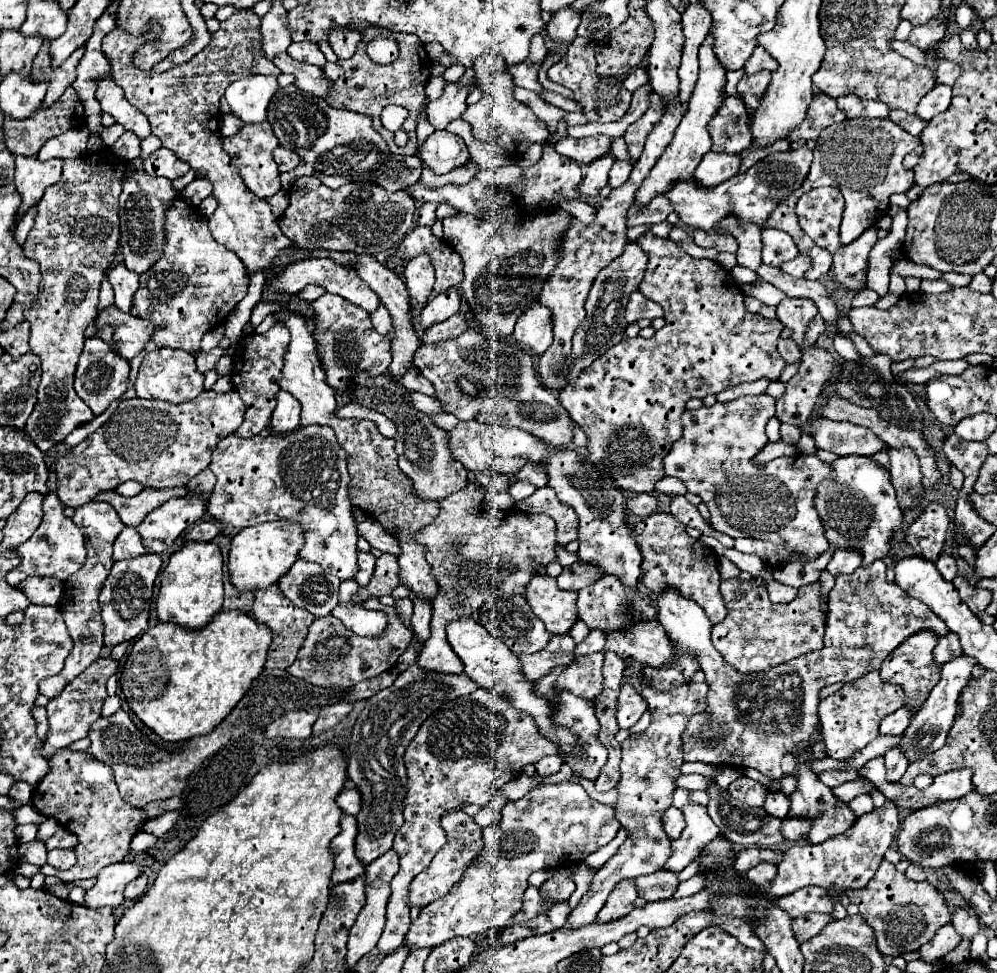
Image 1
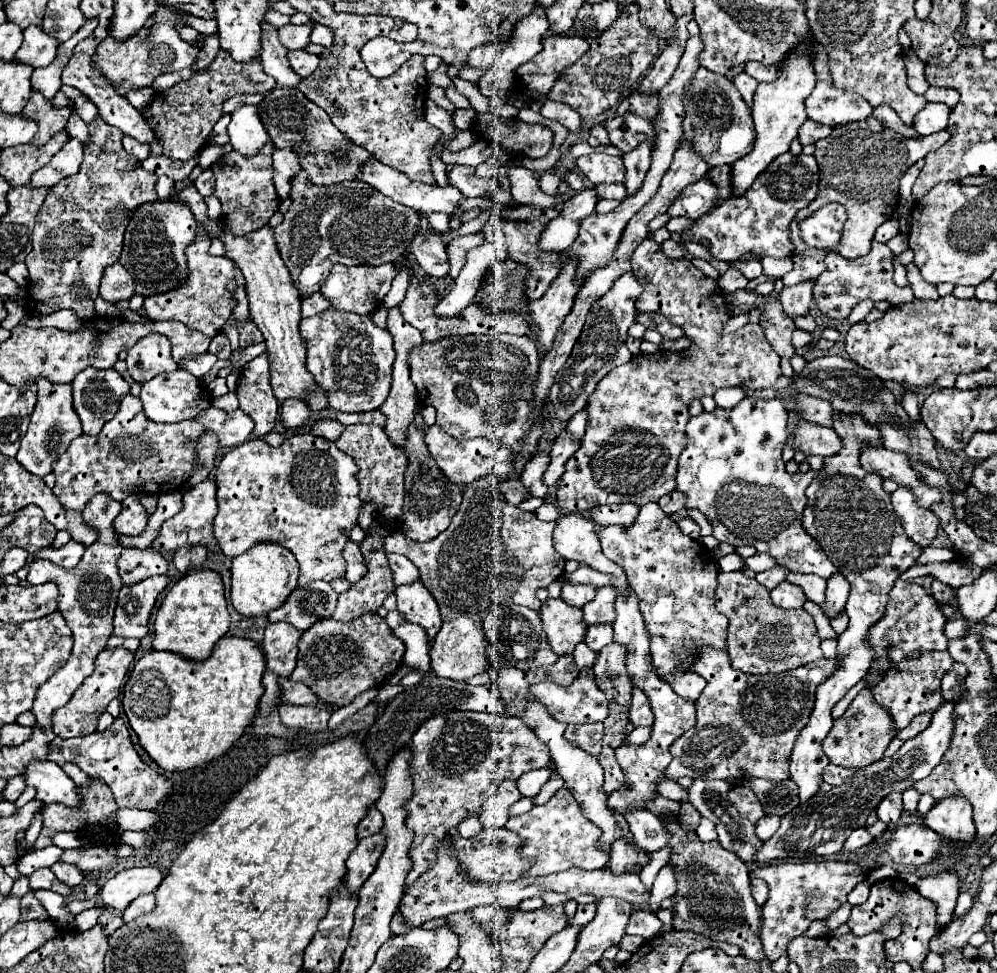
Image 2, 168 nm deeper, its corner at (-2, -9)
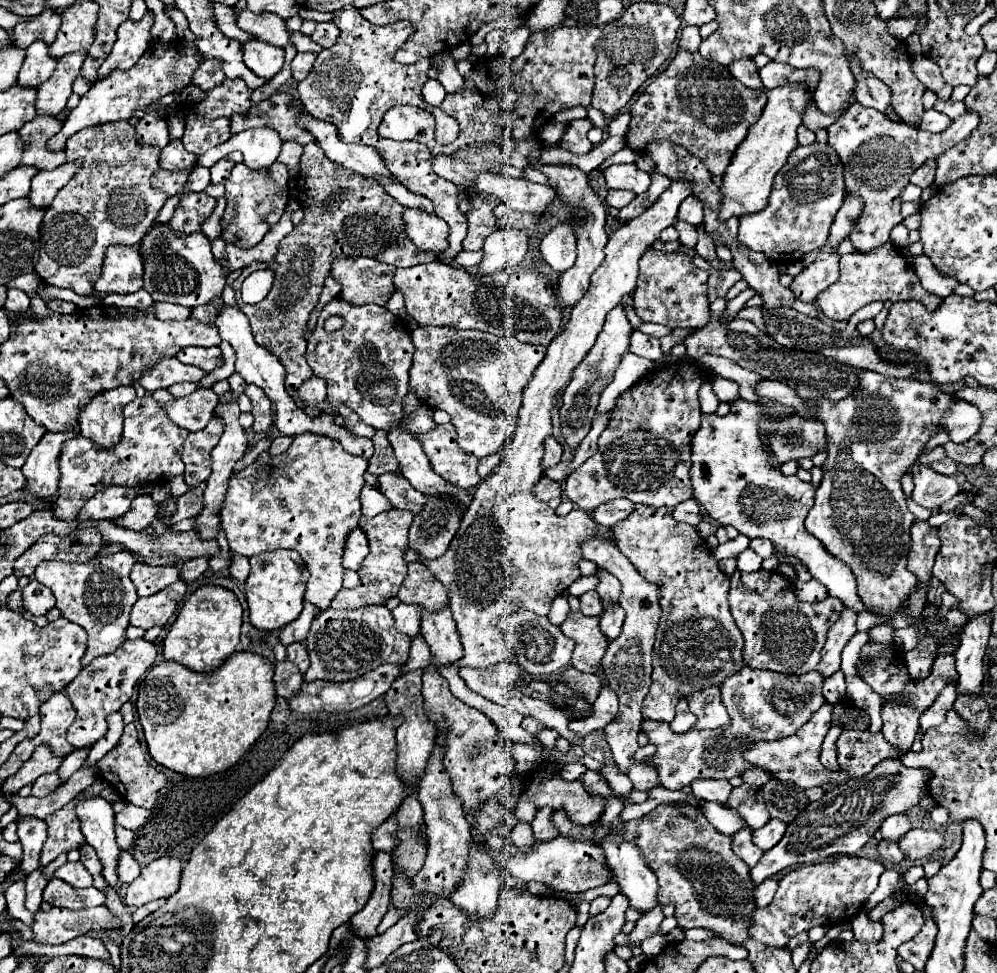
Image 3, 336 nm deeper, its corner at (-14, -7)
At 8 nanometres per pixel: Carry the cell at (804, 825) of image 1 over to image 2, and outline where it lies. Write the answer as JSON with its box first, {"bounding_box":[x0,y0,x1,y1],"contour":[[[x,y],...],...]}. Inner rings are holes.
{"bounding_box":[756,702,954,862],"contour":[[[944,702],[934,714],[932,722],[926,730],[922,730],[916,738],[906,740],[900,750],[884,758],[880,762],[874,762],[866,766],[864,770],[858,770],[848,782],[834,786],[830,792],[818,792],[808,802],[796,806],[796,810],[788,812],[782,818],[782,824],[778,832],[764,842],[760,852],[756,854],[756,862],[772,862],[772,860],[786,860],[786,858],[810,858],[814,856],[832,856],[840,852],[844,840],[850,836],[846,830],[854,830],[862,826],[862,822],[868,818],[868,814],[878,806],[880,798],[884,798],[890,792],[900,792],[912,788],[916,780],[926,778],[934,766],[940,764],[944,752],[948,750],[954,734],[954,720],[952,720],[954,702]]]}

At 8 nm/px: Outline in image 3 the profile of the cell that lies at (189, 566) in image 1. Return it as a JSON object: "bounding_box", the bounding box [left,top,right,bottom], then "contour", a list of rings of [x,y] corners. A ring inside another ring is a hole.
{"bounding_box":[164,586,242,674],"contour":[[[220,586],[198,588],[182,606],[176,622],[164,638],[164,658],[186,666],[188,670],[212,674],[228,656],[236,652],[242,626],[242,606],[236,596]]]}

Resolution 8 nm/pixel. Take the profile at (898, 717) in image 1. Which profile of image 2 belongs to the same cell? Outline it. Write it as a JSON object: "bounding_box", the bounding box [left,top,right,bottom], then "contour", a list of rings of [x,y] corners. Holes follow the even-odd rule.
{"bounding_box":[896,712,932,740],"contour":[[[926,712],[926,714],[920,714],[920,716],[916,716],[916,718],[912,718],[912,722],[908,724],[908,728],[904,728],[904,730],[896,732],[896,738],[900,738],[900,740],[914,738],[916,734],[920,734],[920,732],[928,726],[930,718],[932,718],[932,714],[928,714],[928,712]]]}

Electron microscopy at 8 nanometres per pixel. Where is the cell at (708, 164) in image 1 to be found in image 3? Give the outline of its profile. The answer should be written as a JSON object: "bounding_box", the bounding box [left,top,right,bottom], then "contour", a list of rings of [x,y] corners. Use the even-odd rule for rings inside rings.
{"bounding_box":[678,196,702,226],"contour":[[[688,196],[682,200],[680,204],[680,210],[678,210],[678,220],[682,222],[688,222],[692,226],[698,226],[702,224],[702,204],[694,198],[694,196]]]}

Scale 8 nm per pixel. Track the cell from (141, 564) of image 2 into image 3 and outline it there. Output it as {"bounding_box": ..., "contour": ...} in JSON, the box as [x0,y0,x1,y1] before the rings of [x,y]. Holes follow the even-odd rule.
{"bounding_box":[130,564,178,596],"contour":[[[134,564],[130,580],[136,586],[138,596],[154,596],[168,584],[178,580],[178,568],[176,566],[146,566],[146,564]]]}

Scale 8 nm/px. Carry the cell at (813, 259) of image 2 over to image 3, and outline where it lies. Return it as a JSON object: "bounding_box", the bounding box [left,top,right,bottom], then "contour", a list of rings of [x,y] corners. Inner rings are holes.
{"bounding_box":[828,102,980,252],"contour":[[[854,102],[844,116],[828,128],[828,144],[838,152],[844,164],[846,192],[850,196],[860,196],[866,202],[862,216],[856,220],[856,228],[848,236],[858,252],[870,252],[886,244],[890,230],[902,222],[900,190],[908,184],[910,174],[928,158],[938,158],[942,152],[964,140],[978,124],[980,116],[972,110],[966,110],[962,116],[952,120],[944,132],[930,134],[904,122],[890,122],[882,112]]]}

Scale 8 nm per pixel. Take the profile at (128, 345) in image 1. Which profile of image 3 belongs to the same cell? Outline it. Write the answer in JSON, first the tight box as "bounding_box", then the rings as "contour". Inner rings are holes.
{"bounding_box":[140,356,206,392],"contour":[[[170,356],[170,358],[162,358],[160,364],[150,368],[148,372],[144,372],[140,384],[144,390],[154,392],[158,388],[168,388],[176,382],[200,382],[204,376],[206,376],[206,372],[202,368],[184,366],[174,356]]]}

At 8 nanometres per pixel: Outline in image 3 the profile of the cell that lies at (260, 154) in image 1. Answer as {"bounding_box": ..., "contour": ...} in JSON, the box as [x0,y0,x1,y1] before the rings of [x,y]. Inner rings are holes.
{"bounding_box":[220,162,288,248],"contour":[[[280,162],[264,170],[250,170],[244,164],[236,164],[224,182],[226,186],[226,210],[220,220],[220,238],[226,244],[238,248],[254,248],[266,232],[280,220],[288,204],[288,168]]]}

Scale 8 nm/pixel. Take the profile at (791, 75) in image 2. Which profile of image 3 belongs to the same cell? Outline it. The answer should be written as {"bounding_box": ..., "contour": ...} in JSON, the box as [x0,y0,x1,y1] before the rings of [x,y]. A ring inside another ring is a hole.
{"bounding_box":[718,84,810,222],"contour":[[[786,84],[784,88],[768,90],[766,96],[768,104],[764,106],[762,118],[748,130],[748,136],[736,148],[736,156],[732,156],[732,162],[728,164],[722,176],[722,186],[720,186],[722,200],[718,212],[720,222],[732,216],[740,218],[766,208],[776,172],[786,164],[786,158],[792,152],[792,148],[798,146],[796,130],[802,124],[802,114],[804,108],[808,106],[810,98],[808,88],[804,88],[804,84]]]}

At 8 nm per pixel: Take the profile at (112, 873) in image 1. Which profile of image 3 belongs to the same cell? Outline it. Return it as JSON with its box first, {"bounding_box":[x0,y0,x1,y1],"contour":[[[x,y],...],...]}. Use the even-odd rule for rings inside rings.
{"bounding_box":[124,858,182,908],"contour":[[[158,858],[150,862],[140,878],[126,888],[124,904],[138,908],[158,898],[170,898],[180,886],[180,874],[182,862],[178,858]]]}

